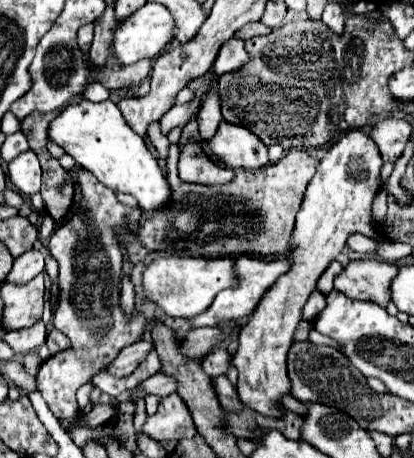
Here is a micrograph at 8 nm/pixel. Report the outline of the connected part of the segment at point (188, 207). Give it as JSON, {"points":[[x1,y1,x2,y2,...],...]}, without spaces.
{"points":[[172,145,166,163,166,181,172,187,170,205,158,209,158,213,152,213,140,227,132,229,148,251,200,257,222,257,226,253,234,257,268,257,286,255,290,251,296,213,318,167,316,157,304,149,290,149,290,153,274,165,266,165,258,171,236,171,230,183,208,187,184,183,178,177,176,159,178,147]]}

